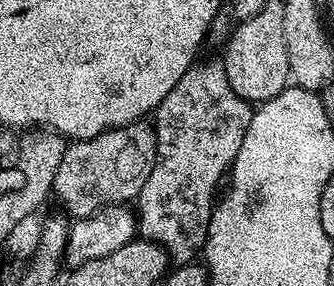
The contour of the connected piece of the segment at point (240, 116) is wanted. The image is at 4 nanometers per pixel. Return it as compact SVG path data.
M221 62L200 64L195 64L188 69L186 75L182 75L182 79L175 84L173 91L166 95L166 99L156 109L155 163L136 200L136 222L139 234L145 240L162 246L175 266L191 264L195 260L195 253L197 256L198 250L203 248L214 208L215 187L222 175L225 176L229 172L234 158L241 150L242 141L254 112L253 106L230 87L230 81Z

